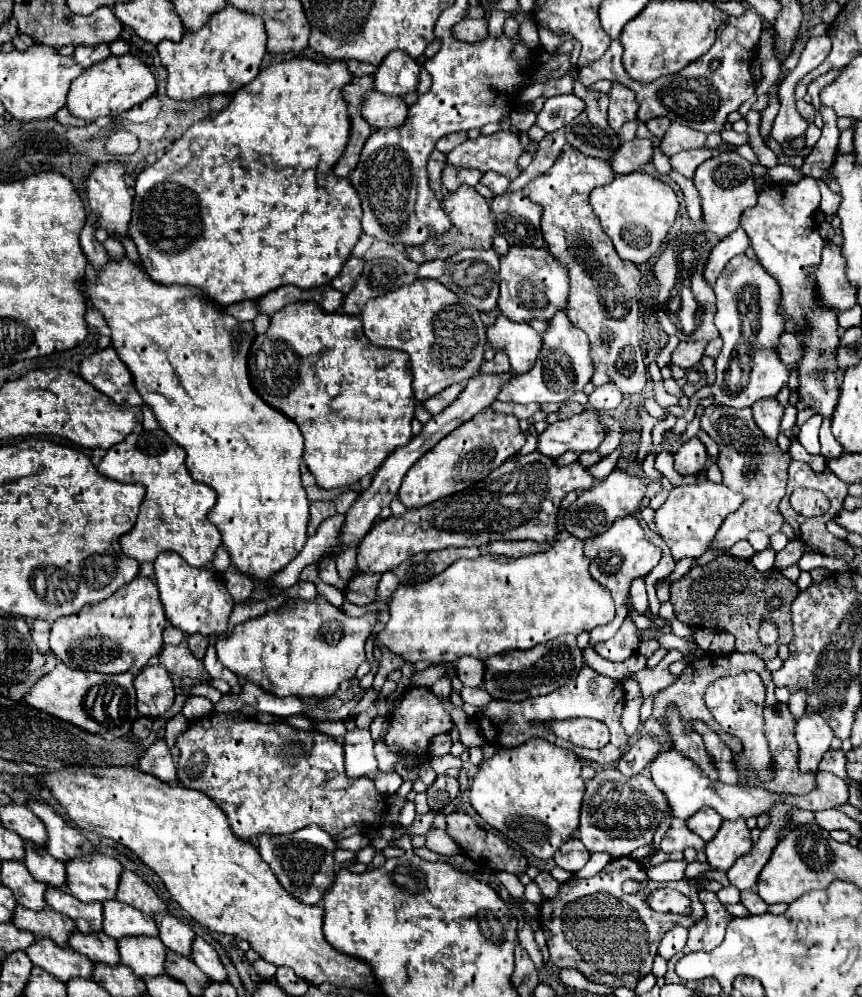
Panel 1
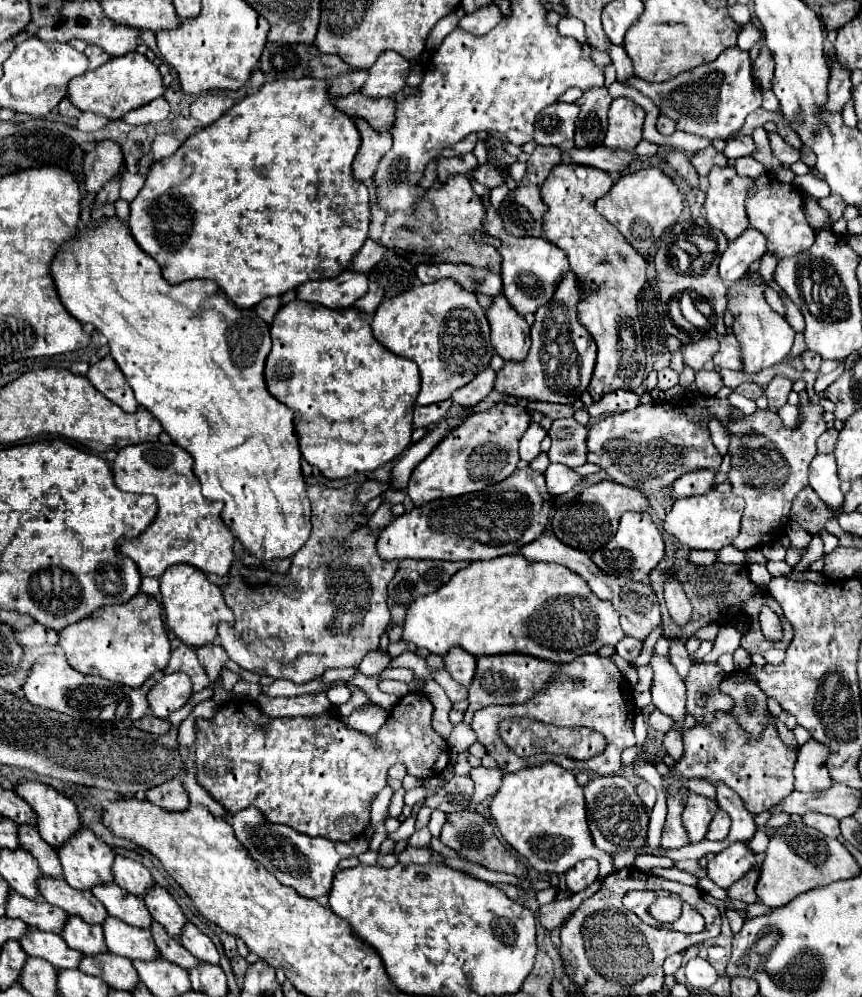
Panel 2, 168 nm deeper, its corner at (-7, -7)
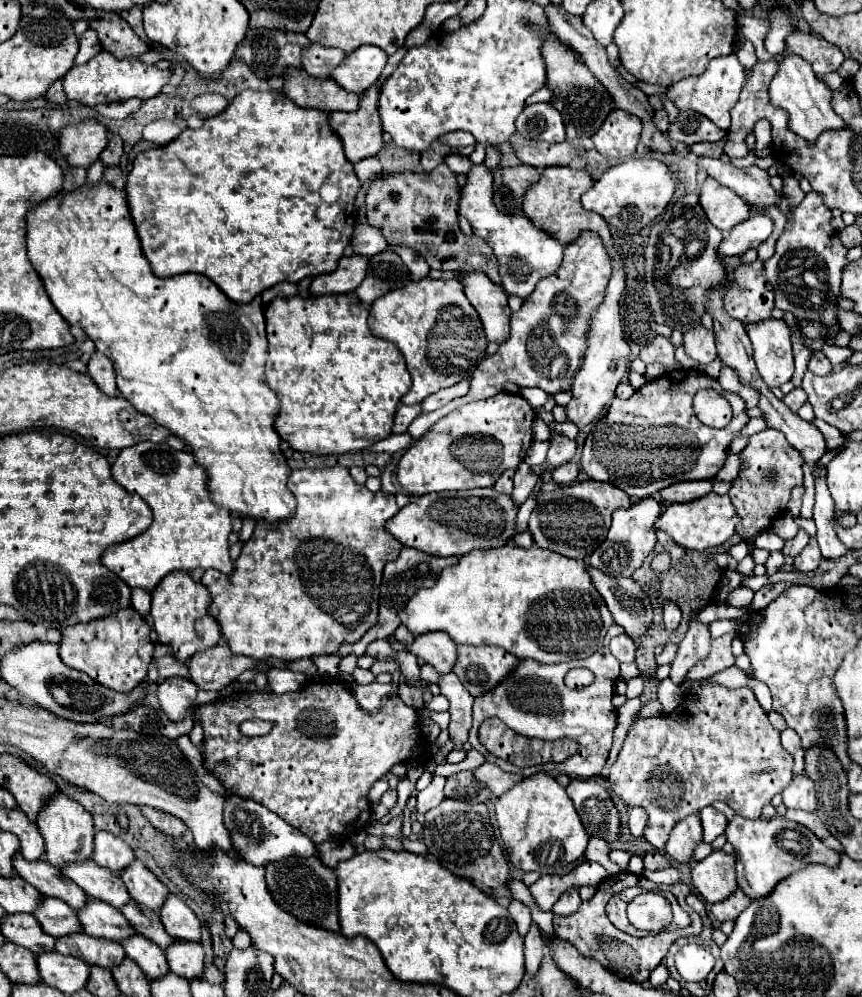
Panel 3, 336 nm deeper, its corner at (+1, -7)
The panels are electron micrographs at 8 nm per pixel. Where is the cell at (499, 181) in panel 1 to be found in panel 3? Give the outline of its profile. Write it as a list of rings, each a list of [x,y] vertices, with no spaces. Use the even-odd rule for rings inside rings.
[[[454,153],[454,155],[448,155],[446,157],[446,165],[452,169],[452,173],[456,173],[456,175],[466,175],[470,169],[472,169],[472,161],[468,159],[468,157],[462,157],[462,155],[458,155],[458,153]]]

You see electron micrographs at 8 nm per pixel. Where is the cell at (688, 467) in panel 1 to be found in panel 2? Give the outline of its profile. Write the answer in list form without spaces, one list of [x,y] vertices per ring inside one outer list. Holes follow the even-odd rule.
[[[692,471],[682,475],[678,481],[672,485],[672,495],[674,497],[694,497],[694,495],[704,495],[710,489],[714,489],[714,473],[712,471]]]

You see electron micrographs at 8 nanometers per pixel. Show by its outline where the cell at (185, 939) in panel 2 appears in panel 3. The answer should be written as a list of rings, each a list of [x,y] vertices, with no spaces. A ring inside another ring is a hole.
[[[168,895],[160,911],[160,921],[170,937],[186,943],[200,943],[200,921],[178,895]]]

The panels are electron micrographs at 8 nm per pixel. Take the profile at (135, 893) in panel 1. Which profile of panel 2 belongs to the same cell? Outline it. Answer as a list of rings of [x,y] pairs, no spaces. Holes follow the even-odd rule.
[[[116,855],[112,873],[114,873],[114,881],[136,897],[144,897],[148,893],[148,889],[154,885],[150,871],[142,863],[138,863],[130,857]]]

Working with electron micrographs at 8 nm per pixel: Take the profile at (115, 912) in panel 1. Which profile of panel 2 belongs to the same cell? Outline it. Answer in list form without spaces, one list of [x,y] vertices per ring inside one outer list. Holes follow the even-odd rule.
[[[114,881],[112,885],[96,885],[92,893],[106,907],[108,915],[122,919],[128,925],[150,929],[152,917],[148,915],[144,901],[138,897],[132,897],[132,893],[124,893],[124,889],[120,889],[120,885],[116,885]]]

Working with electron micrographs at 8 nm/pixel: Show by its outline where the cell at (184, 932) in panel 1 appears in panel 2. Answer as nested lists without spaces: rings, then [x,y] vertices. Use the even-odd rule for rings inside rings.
[[[154,885],[148,891],[148,897],[144,897],[144,905],[150,911],[152,919],[166,927],[170,937],[174,937],[174,939],[180,937],[186,917],[182,913],[182,909],[178,907],[178,903],[174,901],[174,897],[166,889],[162,889],[160,885]]]

